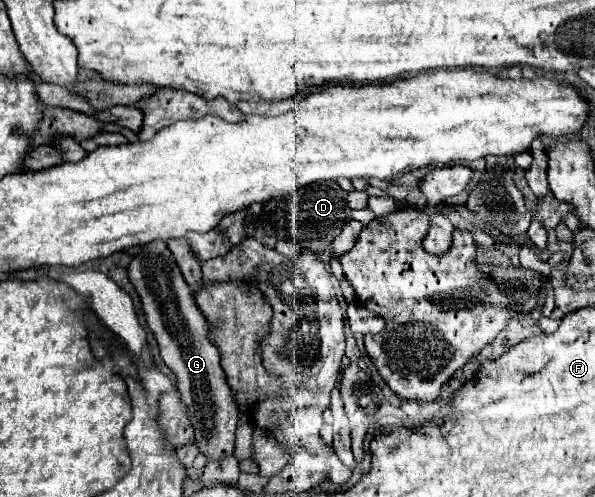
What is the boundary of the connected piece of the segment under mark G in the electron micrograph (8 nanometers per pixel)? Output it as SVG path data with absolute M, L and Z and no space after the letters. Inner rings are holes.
M154 240L142 246L142 250L128 266L128 278L140 294L146 322L160 346L160 356L176 374L182 404L188 408L188 416L196 432L196 446L200 452L204 452L206 460L222 460L224 456L232 456L238 428L238 408L224 380L220 354L216 346L206 338L206 320L196 308L192 290L184 282L182 272L166 242Z

